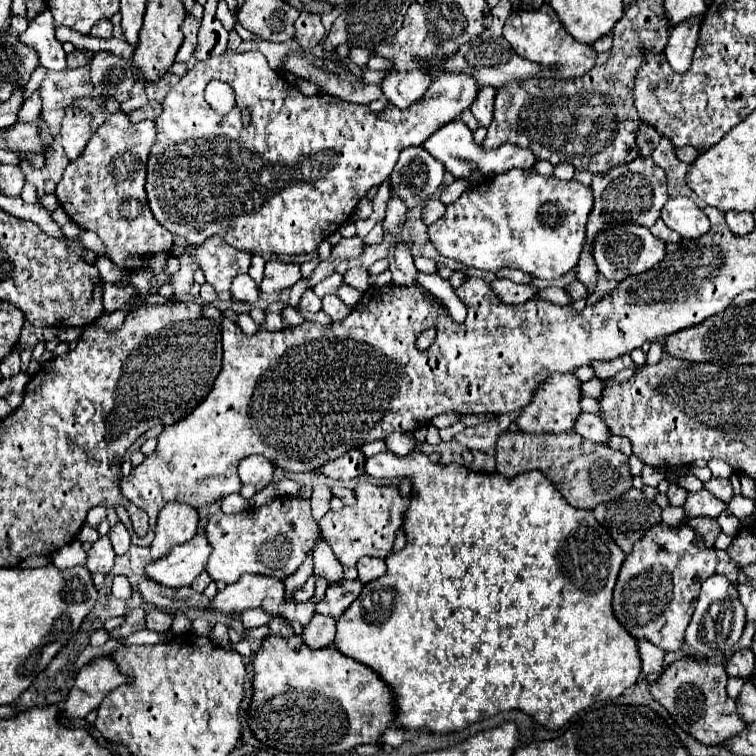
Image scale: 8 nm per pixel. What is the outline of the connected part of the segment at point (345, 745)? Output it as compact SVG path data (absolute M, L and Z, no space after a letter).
M264 637L254 655L252 703L246 709L254 737L270 749L284 753L348 753L356 745L378 743L382 731L394 723L394 695L390 687L366 665L346 659L338 649L310 649L302 637Z

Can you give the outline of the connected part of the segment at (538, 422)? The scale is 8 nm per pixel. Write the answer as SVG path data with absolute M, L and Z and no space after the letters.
M552 373L534 391L532 401L518 413L516 425L528 433L564 433L574 427L580 413L580 381L572 373Z

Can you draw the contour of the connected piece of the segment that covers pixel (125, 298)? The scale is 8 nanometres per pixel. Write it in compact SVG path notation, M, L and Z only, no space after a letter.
M104 283L104 309L106 313L112 313L126 305L138 291L134 287L118 287L114 283Z

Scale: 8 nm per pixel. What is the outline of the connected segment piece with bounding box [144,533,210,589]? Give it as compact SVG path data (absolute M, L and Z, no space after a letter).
M202 533L190 539L186 545L176 545L176 549L172 549L166 557L150 561L144 575L164 587L188 587L204 571L208 557L210 545Z

